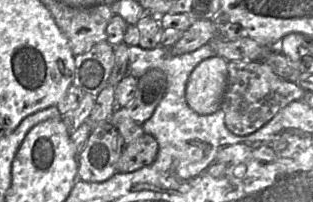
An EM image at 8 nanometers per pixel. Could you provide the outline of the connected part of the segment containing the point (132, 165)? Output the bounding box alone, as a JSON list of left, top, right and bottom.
[117,133,158,174]

